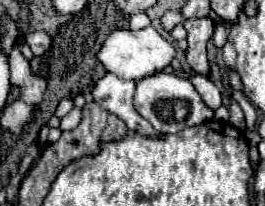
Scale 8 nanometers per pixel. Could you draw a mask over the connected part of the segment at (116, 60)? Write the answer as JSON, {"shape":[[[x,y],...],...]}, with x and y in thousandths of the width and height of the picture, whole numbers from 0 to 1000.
{"shape":[[[543,131],[521,150],[498,141],[423,141],[400,180],[400,199],[385,209],[377,248],[370,248],[370,296],[392,316],[392,335],[408,354],[445,364],[453,383],[498,383],[521,393],[536,374],[581,364],[589,345],[604,345],[611,325],[642,316],[642,296],[657,286],[664,238],[642,199],[626,199],[581,131]]]}

